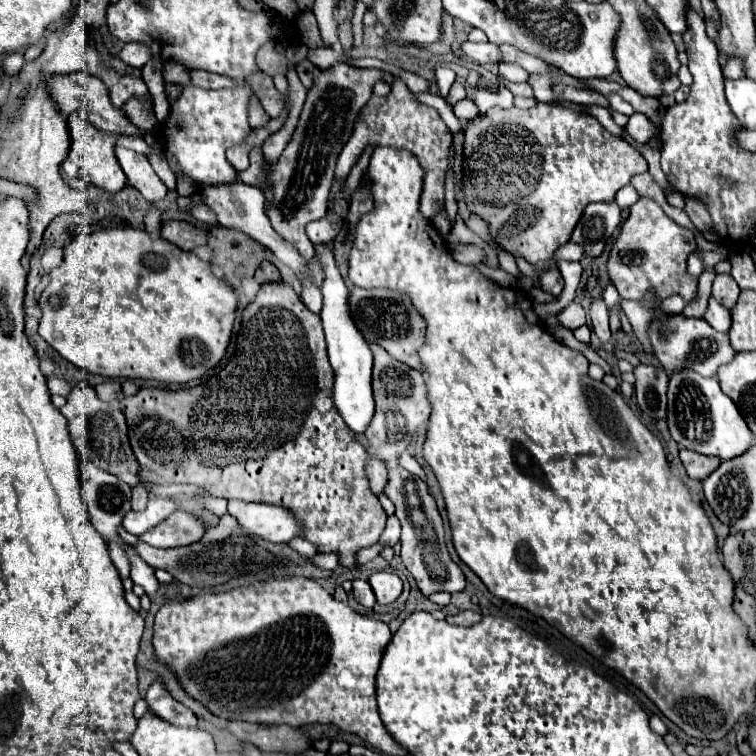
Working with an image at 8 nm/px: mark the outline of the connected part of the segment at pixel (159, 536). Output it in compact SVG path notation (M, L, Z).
M174 512L164 522L154 526L152 530L140 534L142 542L158 548L174 548L174 546L188 546L198 542L204 536L206 528L200 520L186 512Z

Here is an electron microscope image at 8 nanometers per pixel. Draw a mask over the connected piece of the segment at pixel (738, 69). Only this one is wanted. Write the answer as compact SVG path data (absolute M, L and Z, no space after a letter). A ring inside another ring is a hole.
M732 58L732 60L728 60L728 62L724 64L722 72L724 72L726 78L742 78L742 76L746 76L742 58Z

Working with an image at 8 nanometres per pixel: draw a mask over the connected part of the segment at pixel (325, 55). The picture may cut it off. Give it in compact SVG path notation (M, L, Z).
M330 47L309 49L307 58L320 70L327 70L339 61L339 53Z

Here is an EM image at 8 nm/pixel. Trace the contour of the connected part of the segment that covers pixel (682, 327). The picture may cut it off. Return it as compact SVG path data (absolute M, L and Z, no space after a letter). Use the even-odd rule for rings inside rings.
M678 314L678 316L666 316L666 322L662 324L662 316L658 318L660 320L652 322L648 334L654 346L654 354L666 368L666 374L674 374L678 370L694 370L702 376L716 376L718 366L728 364L736 354L734 348L730 346L728 334L714 330L706 320L684 318L682 314Z

